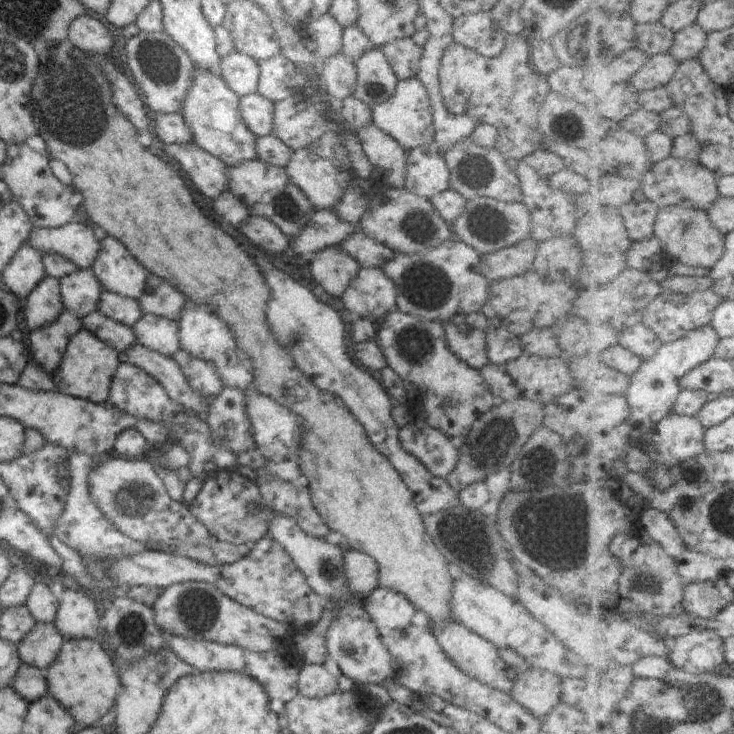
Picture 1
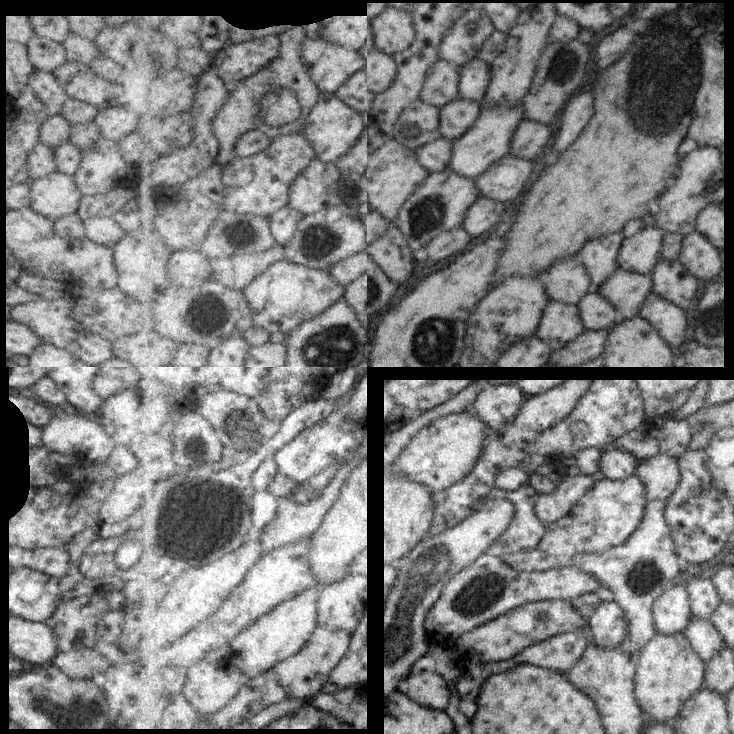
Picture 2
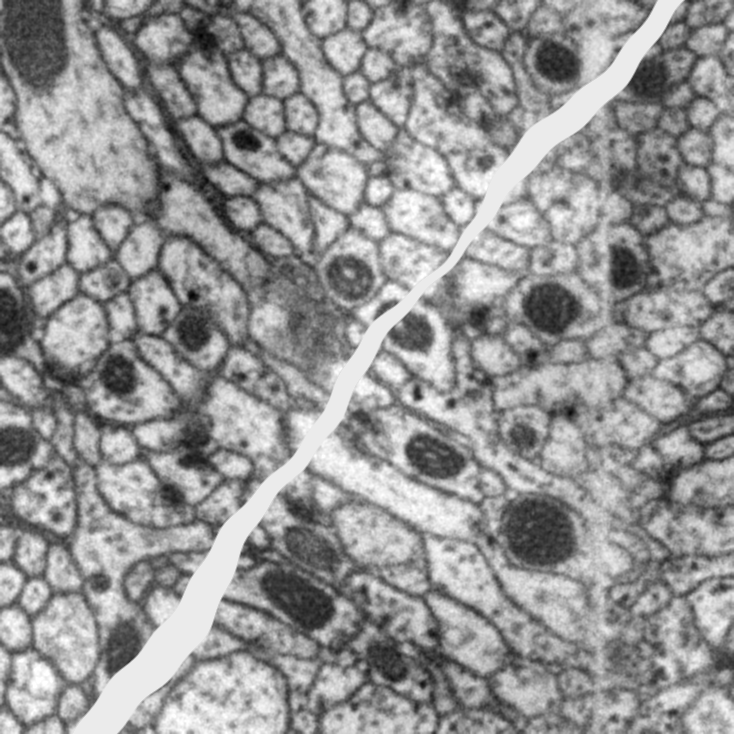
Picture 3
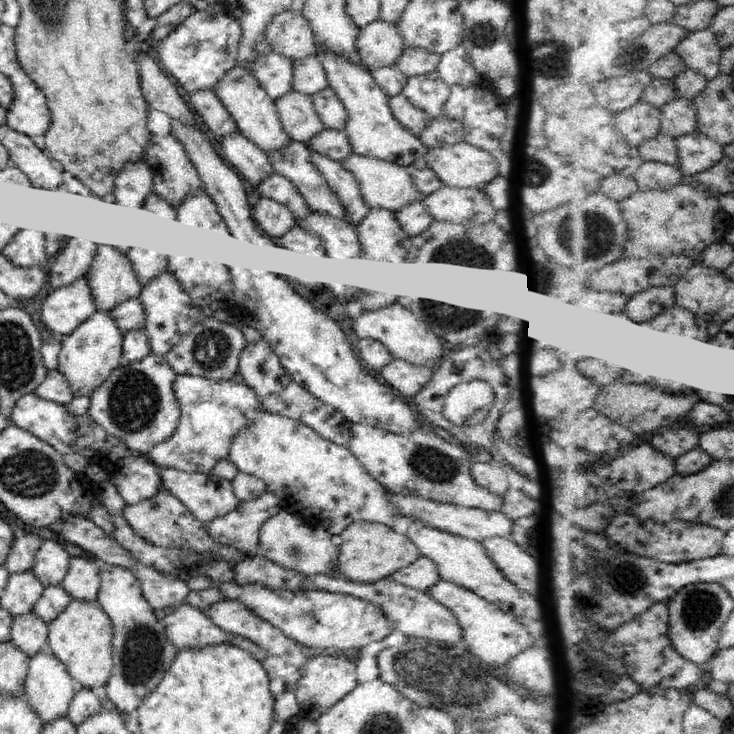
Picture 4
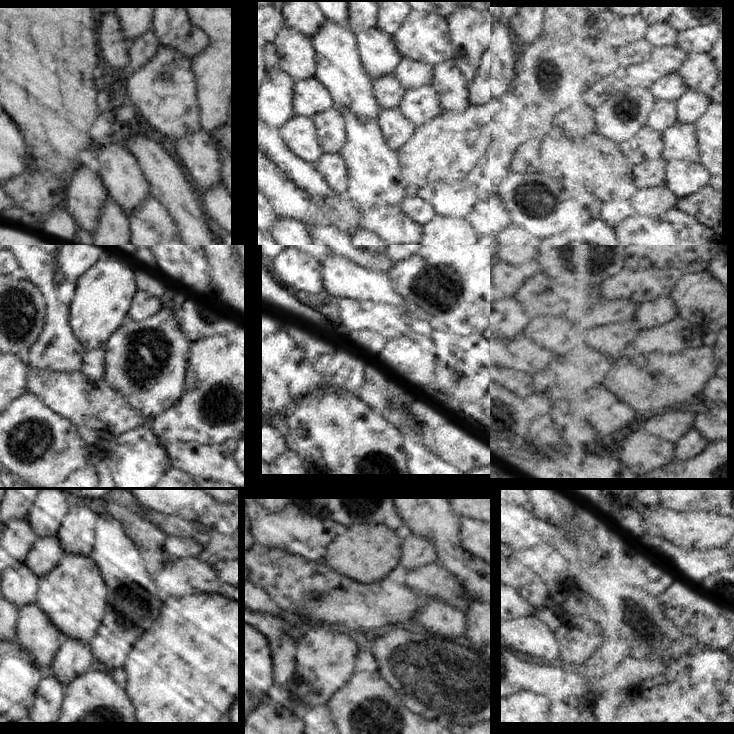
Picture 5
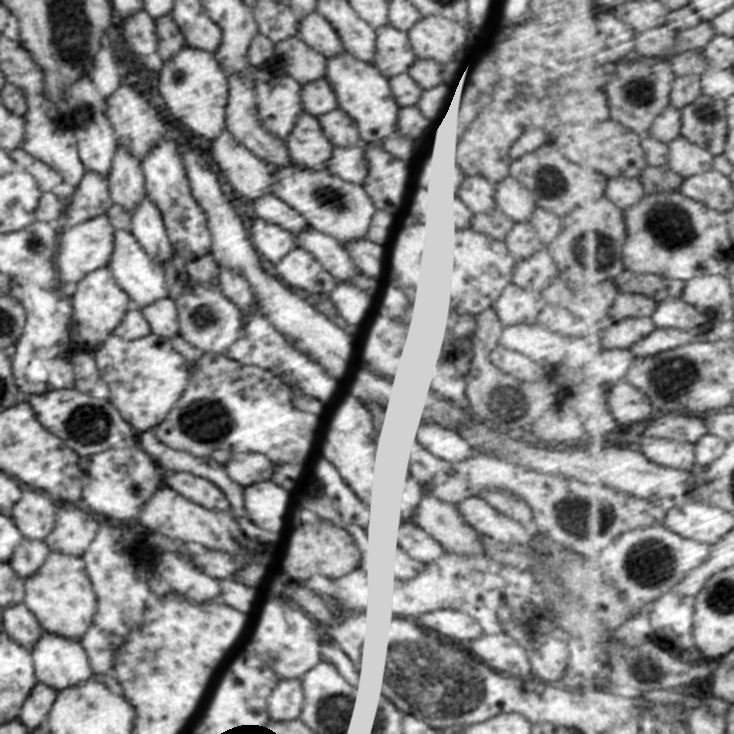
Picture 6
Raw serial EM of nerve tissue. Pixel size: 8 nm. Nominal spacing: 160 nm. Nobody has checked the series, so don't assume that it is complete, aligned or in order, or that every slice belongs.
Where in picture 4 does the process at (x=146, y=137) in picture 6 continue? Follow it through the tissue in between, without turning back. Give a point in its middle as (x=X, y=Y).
(x=174, y=178)

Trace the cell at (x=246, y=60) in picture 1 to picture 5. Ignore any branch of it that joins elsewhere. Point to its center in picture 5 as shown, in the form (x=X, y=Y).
(x=274, y=102)

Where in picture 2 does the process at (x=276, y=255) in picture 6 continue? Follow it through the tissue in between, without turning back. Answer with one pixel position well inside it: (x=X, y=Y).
(x=485, y=213)

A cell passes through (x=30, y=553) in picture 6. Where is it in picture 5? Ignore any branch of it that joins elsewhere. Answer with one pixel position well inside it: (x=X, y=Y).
(x=45, y=553)

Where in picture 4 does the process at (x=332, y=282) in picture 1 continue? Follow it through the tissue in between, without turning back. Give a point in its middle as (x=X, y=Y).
(x=344, y=186)

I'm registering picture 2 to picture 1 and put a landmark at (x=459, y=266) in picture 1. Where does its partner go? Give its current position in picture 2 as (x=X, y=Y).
(x=280, y=282)

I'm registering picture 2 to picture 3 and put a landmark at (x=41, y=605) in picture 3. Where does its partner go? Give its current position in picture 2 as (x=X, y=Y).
(x=694, y=628)

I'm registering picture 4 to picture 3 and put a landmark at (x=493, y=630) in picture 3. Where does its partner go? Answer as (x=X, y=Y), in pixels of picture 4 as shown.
(x=514, y=627)

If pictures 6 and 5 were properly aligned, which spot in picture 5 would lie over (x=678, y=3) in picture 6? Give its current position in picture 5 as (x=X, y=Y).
(x=664, y=16)

